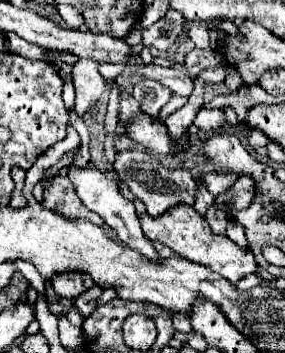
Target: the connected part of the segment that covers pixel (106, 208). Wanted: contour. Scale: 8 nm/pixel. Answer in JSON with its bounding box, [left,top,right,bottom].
[67,163,157,259]

